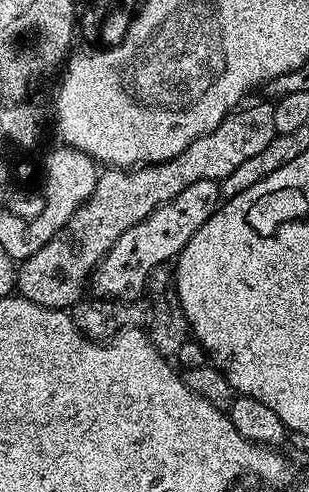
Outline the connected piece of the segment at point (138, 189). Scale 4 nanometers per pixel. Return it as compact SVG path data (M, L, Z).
M270 102L263 103L231 112L224 118L224 122L220 126L216 126L216 130L196 138L196 142L192 142L192 146L188 146L188 150L176 154L176 158L165 160L159 164L143 164L136 168L107 167L98 177L96 190L92 190L92 194L86 199L85 204L78 207L76 214L72 214L72 218L68 218L68 222L61 230L51 240L44 242L44 246L40 246L40 250L36 250L36 254L21 261L16 272L17 291L24 299L36 302L45 308L66 310L78 304L87 291L90 277L94 275L94 267L102 262L102 259L108 254L108 250L112 250L112 246L116 246L116 238L120 238L120 234L124 234L124 230L136 226L136 222L144 222L144 218L148 218L148 214L156 211L159 204L166 204L172 198L176 198L176 194L180 194L180 190L192 186L192 182L201 180L221 182L228 178L248 158L260 154L274 140L276 135L272 122L274 105Z

